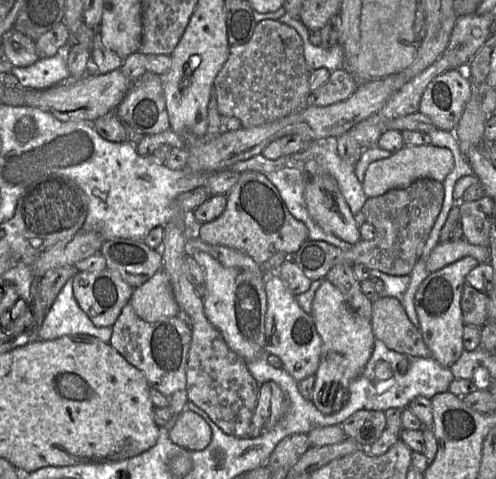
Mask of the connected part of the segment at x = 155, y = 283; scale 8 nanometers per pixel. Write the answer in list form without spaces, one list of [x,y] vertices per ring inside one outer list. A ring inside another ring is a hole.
[[[163,269],[135,288],[129,302],[135,313],[147,322],[171,318],[180,311],[170,278]]]

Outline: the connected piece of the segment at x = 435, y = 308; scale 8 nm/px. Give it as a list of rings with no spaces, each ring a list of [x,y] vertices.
[[[464,257],[442,269],[432,272],[420,285],[415,295],[415,310],[420,323],[422,338],[432,353],[436,362],[450,368],[462,355],[463,321],[461,299],[466,275],[473,270],[479,262],[473,257]]]

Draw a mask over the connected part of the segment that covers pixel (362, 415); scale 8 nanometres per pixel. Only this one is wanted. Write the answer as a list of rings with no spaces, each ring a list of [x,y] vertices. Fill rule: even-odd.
[[[360,410],[352,414],[342,424],[347,438],[354,439],[364,448],[369,448],[387,427],[384,411]]]

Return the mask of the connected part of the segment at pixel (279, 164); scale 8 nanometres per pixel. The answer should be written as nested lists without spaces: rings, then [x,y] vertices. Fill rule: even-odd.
[[[327,137],[312,141],[305,150],[285,155],[274,160],[270,160],[265,158],[262,154],[258,154],[248,160],[237,162],[226,170],[237,173],[244,171],[256,171],[266,176],[279,191],[279,194],[289,212],[307,227],[308,240],[324,241],[342,250],[348,250],[353,246],[323,230],[310,217],[304,199],[304,189],[310,178],[321,174],[330,174],[337,180],[341,193],[349,205],[353,215],[362,211],[368,197],[363,190],[362,183],[356,176],[355,165],[348,163],[339,155],[337,150],[337,138]]]

